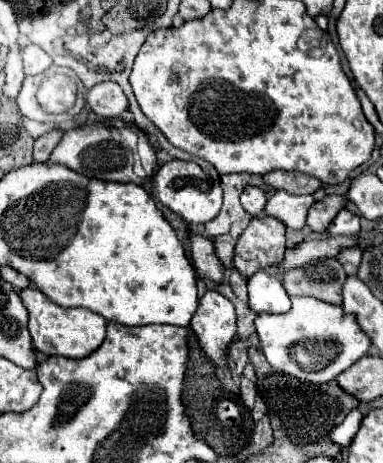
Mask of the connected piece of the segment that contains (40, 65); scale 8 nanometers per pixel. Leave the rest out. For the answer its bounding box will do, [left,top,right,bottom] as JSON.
[22,44,52,74]

